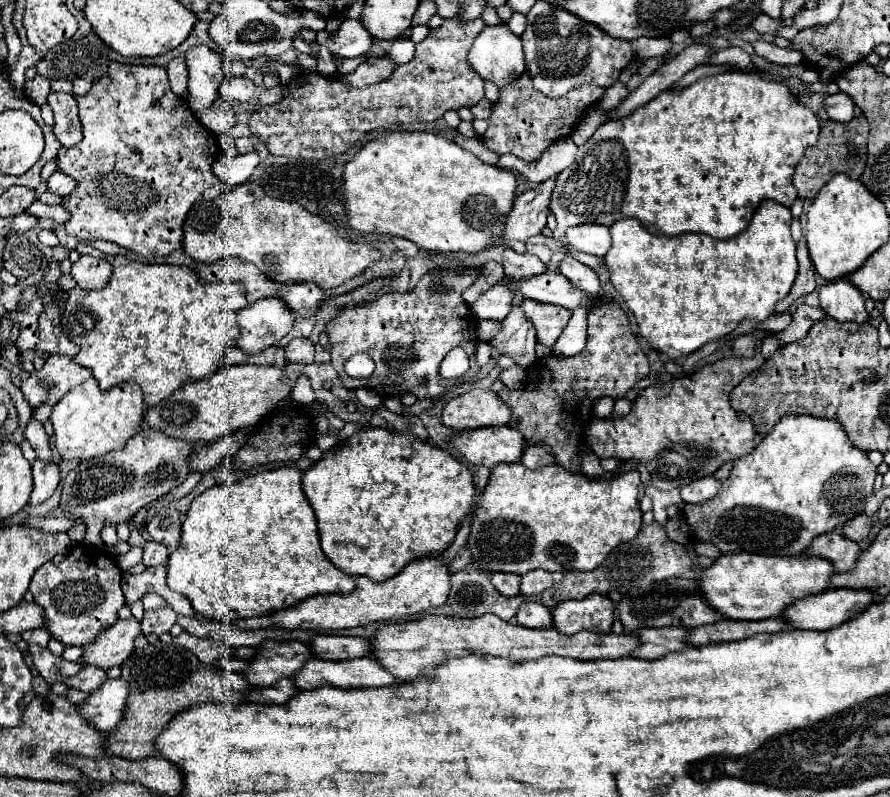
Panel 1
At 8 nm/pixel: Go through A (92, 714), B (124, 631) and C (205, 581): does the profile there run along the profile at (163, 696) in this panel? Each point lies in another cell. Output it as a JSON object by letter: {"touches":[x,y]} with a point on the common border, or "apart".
{"A":{"touches":[123,707]},"B":{"touches":[127,657]},"C":"apart"}

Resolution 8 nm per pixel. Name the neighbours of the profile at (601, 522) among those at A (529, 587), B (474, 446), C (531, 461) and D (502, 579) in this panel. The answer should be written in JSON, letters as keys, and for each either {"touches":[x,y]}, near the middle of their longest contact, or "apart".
{"A":{"touches":[535,569]},"B":{"touches":[505,463]},"C":{"touches":[535,468]},"D":{"touches":[506,572]}}

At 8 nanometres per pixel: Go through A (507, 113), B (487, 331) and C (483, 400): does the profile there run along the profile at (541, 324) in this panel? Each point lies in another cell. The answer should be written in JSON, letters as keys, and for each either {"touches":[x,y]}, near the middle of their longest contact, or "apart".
{"A":"apart","B":"apart","C":"apart"}

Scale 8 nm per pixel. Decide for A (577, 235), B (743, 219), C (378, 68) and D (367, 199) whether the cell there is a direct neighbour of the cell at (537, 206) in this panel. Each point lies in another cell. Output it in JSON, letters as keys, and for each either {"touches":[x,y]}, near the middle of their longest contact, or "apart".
{"A":"apart","B":{"touches":[553,192]},"C":"apart","D":{"touches":[513,203]}}

